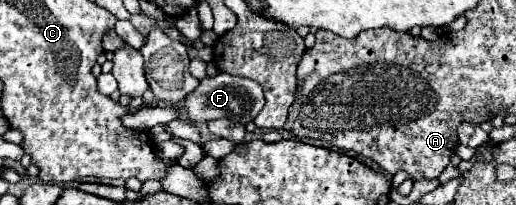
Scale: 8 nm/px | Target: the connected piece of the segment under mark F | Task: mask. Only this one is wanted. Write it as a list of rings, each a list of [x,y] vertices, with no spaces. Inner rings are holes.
[[[218,73],[214,77],[206,77],[200,81],[200,85],[186,95],[184,99],[184,115],[190,123],[208,123],[214,119],[230,119],[234,123],[246,125],[248,121],[254,121],[254,117],[264,107],[264,95],[258,83],[246,77],[234,77],[228,73]]]

